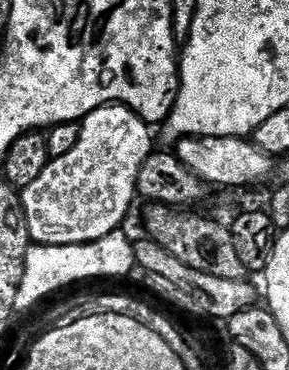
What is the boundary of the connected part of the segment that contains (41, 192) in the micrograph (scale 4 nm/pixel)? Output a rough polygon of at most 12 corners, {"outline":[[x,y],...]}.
{"outline":[[125,105],[20,190],[35,245],[118,232],[154,152]]}

